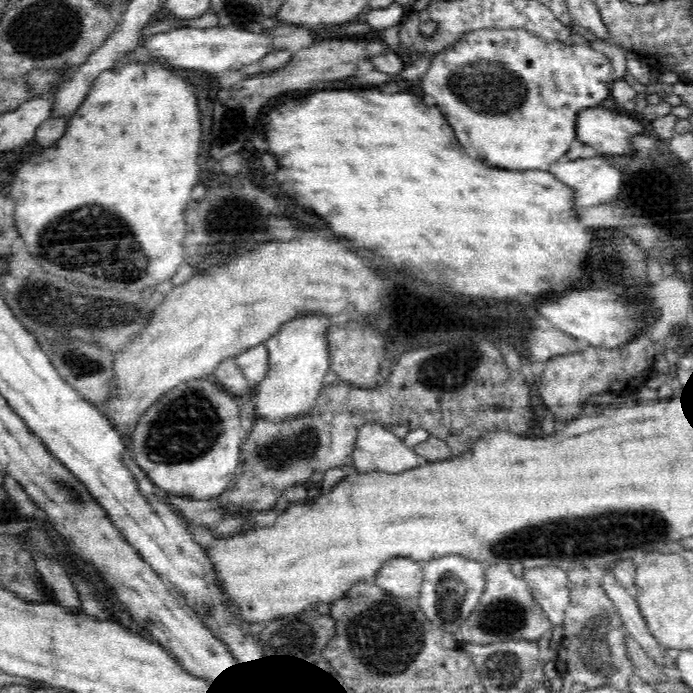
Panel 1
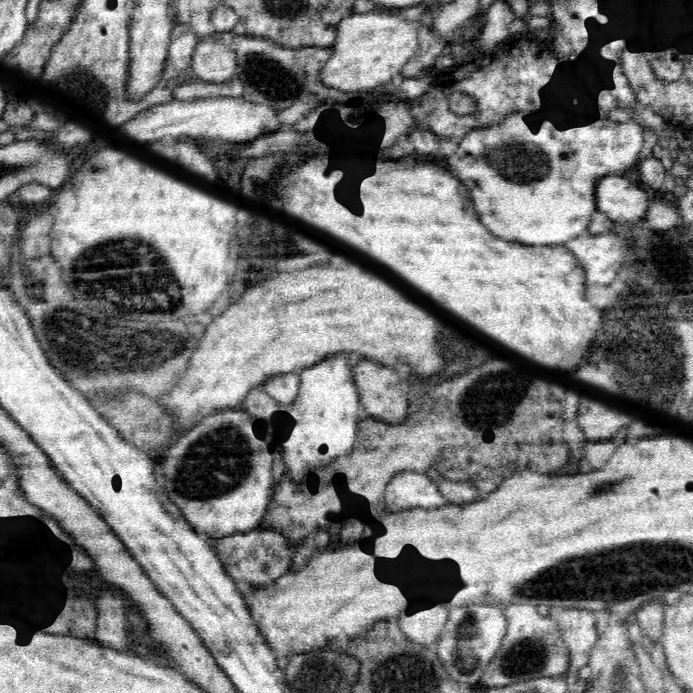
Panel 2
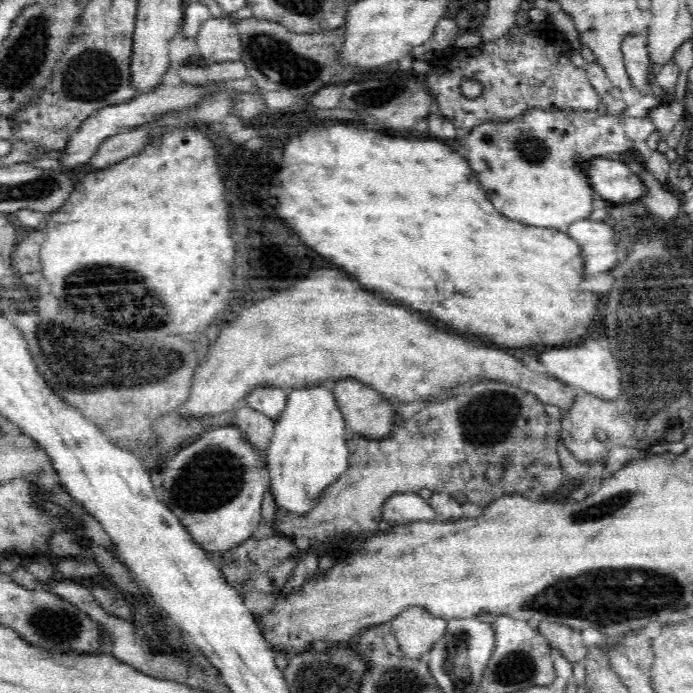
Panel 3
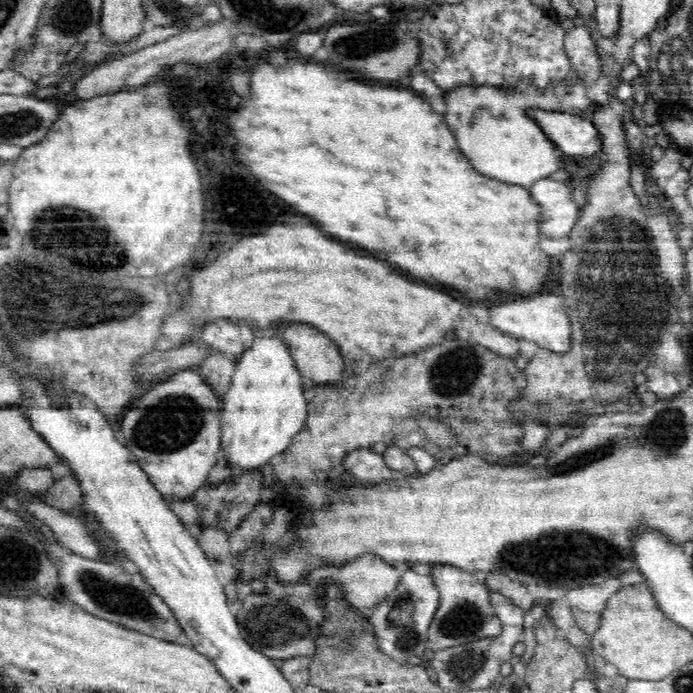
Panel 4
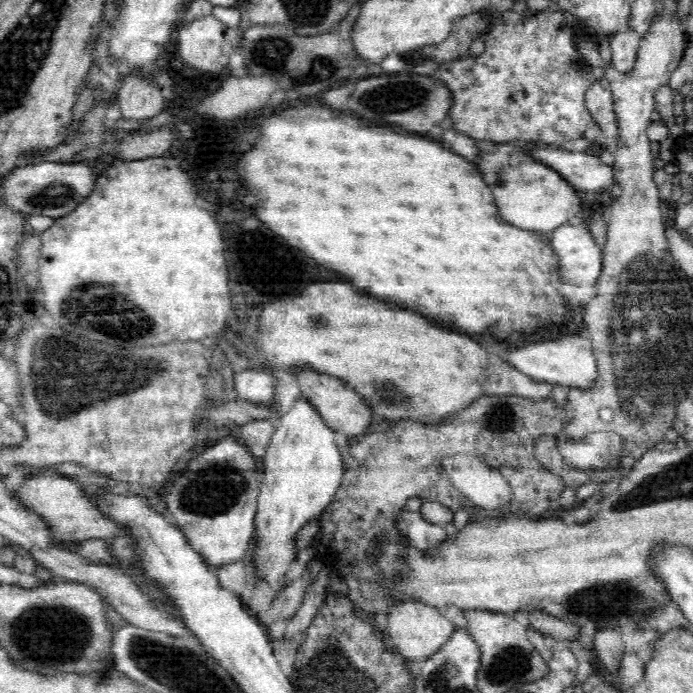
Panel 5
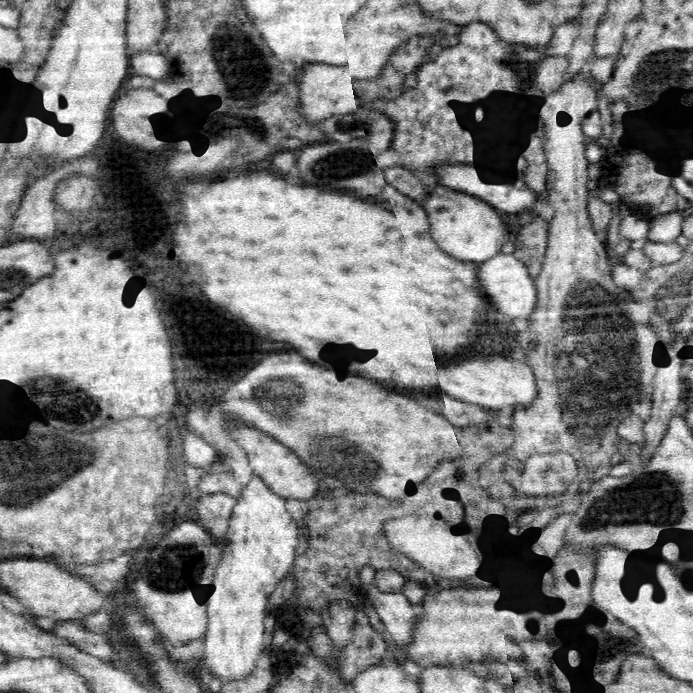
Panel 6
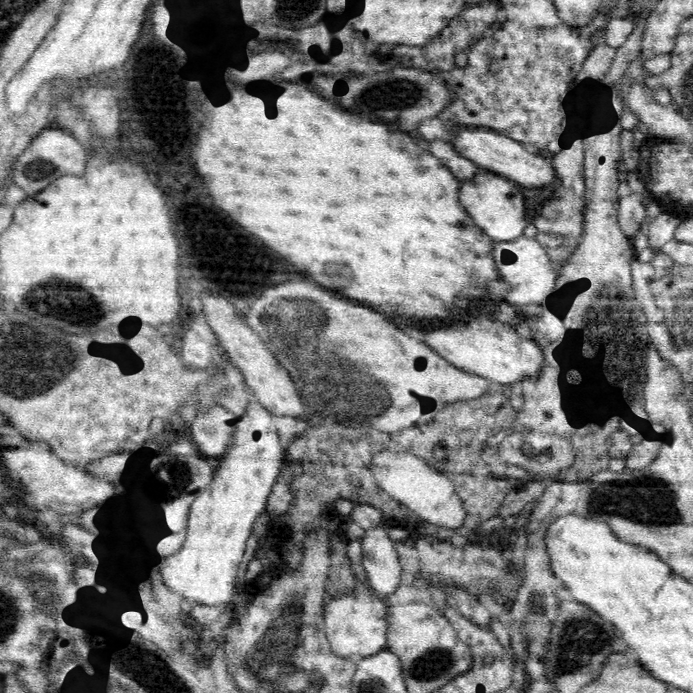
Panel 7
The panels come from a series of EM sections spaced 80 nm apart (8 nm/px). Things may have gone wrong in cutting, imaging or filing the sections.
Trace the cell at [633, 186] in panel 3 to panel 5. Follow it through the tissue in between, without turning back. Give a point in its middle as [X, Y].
[584, 171]

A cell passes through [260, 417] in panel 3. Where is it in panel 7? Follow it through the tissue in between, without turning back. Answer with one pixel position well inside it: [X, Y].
[212, 432]

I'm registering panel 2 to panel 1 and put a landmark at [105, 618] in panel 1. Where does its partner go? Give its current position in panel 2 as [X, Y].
[127, 651]

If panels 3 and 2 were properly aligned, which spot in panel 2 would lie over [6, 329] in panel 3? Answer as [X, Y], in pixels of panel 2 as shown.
[10, 321]

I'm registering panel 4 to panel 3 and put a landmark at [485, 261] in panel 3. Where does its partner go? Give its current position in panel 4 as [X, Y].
[454, 214]

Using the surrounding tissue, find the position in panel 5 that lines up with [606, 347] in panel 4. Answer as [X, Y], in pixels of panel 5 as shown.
[643, 387]

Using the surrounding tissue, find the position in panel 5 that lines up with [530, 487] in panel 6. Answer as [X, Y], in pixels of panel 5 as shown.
[579, 462]

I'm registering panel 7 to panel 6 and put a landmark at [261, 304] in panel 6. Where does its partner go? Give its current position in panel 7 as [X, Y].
[281, 223]

